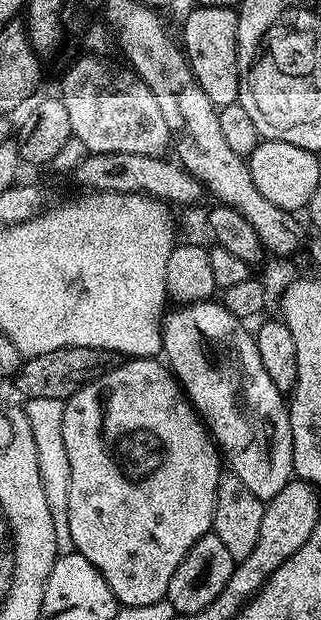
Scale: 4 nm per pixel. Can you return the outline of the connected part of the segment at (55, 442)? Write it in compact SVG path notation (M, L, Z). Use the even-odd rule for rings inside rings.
M51 398L25 400L23 404L27 422L31 422L31 435L35 438L35 454L39 458L39 478L43 494L47 498L47 510L51 510L51 522L55 525L55 546L58 553L74 551L71 538L71 522L67 514L67 498L71 498L71 461L67 458L67 446L63 446L64 403Z

